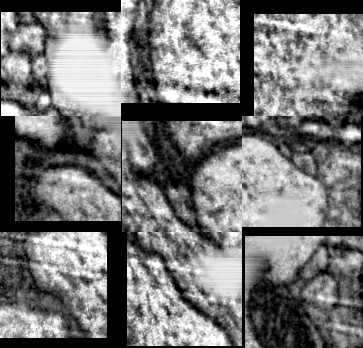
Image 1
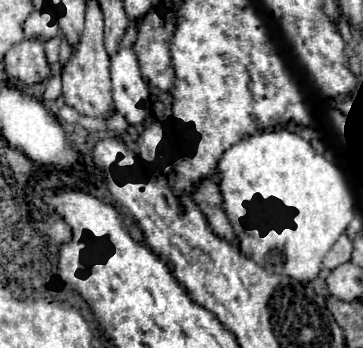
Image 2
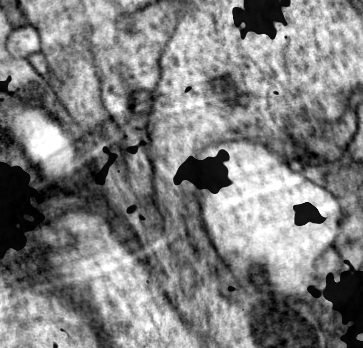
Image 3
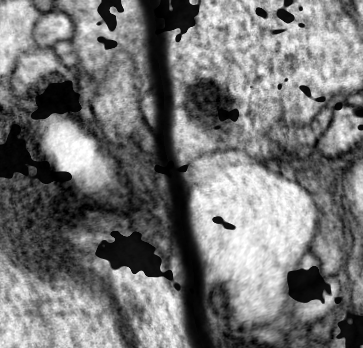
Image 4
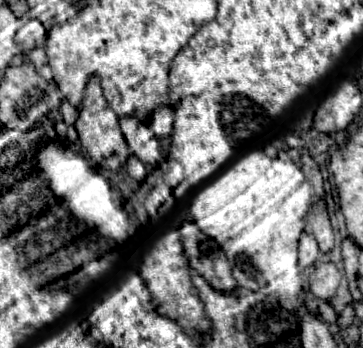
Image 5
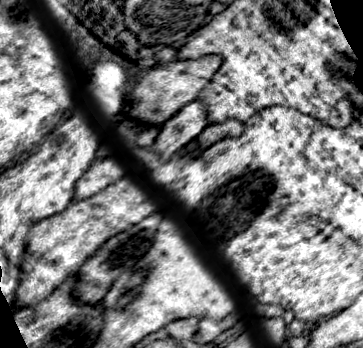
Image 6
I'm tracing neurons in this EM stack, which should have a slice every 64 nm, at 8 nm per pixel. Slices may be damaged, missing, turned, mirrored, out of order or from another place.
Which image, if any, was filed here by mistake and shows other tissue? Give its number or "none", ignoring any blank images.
none

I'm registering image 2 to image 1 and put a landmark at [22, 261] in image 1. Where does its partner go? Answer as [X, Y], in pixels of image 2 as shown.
[44, 268]

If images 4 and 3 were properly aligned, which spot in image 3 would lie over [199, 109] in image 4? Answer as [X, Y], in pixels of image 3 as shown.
[217, 99]

